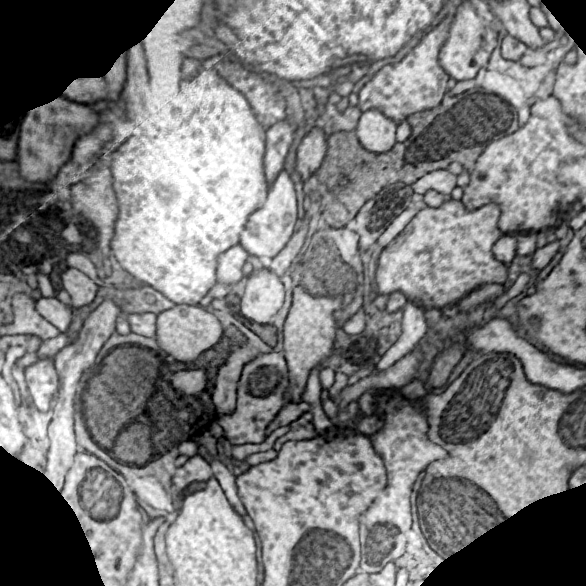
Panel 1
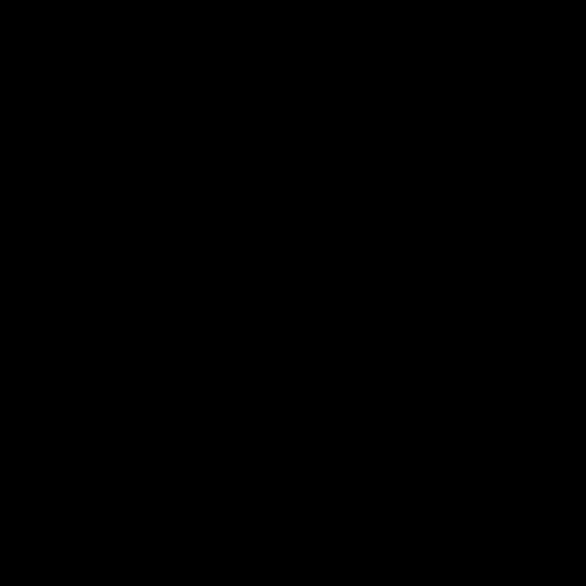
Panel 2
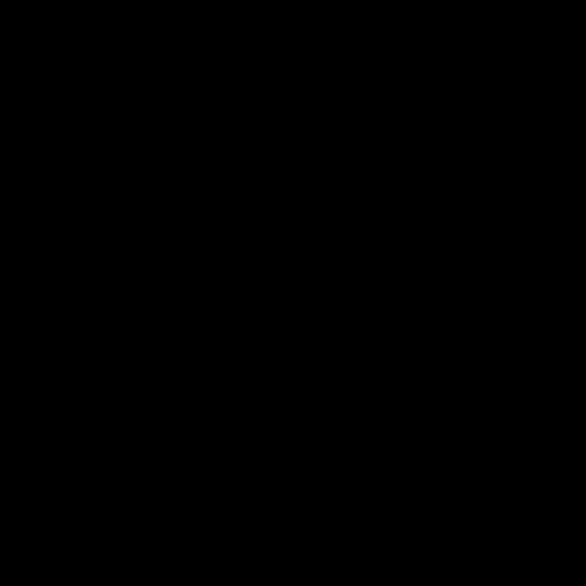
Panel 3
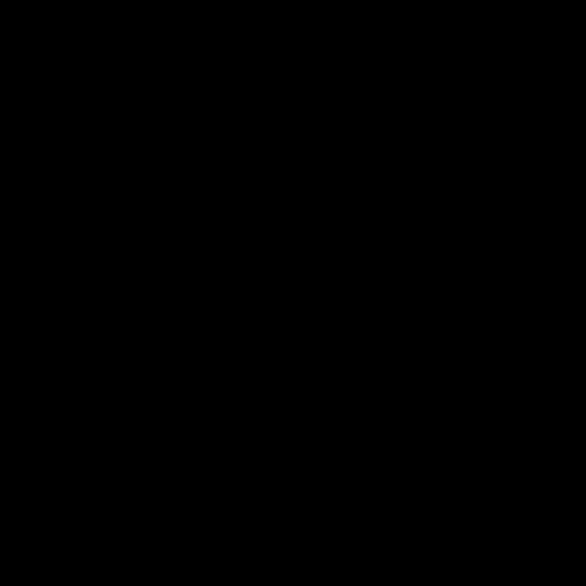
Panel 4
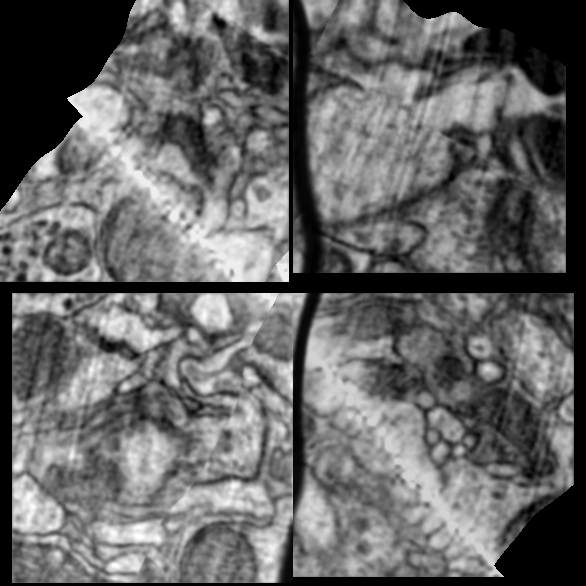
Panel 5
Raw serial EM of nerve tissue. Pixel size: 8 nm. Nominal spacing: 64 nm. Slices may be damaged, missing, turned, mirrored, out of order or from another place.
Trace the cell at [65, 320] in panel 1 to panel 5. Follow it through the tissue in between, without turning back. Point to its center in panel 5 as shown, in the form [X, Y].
[211, 116]

